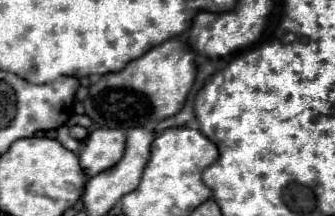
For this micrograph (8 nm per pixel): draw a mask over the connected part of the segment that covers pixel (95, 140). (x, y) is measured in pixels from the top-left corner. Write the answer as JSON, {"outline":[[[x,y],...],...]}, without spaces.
{"outline":[[[96,129],[88,135],[84,151],[80,153],[80,165],[88,177],[110,169],[124,155],[126,133],[122,129]]]}

